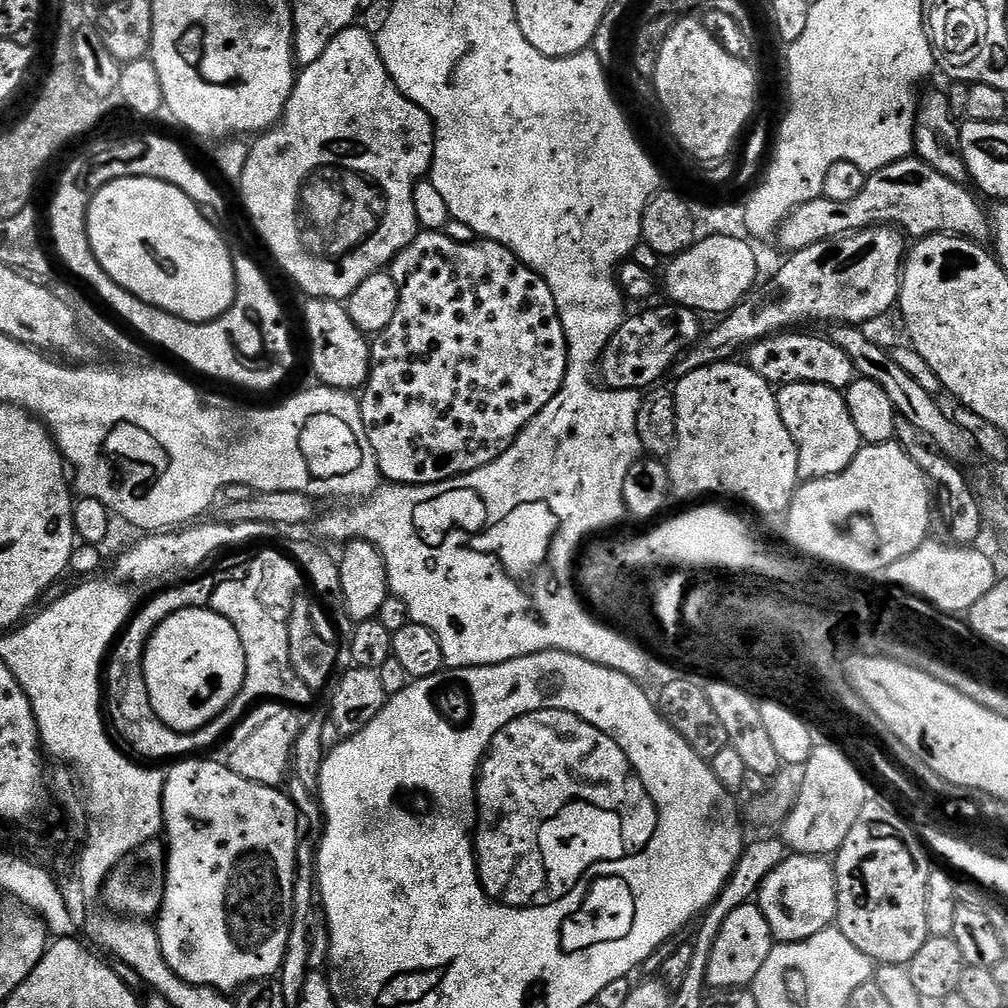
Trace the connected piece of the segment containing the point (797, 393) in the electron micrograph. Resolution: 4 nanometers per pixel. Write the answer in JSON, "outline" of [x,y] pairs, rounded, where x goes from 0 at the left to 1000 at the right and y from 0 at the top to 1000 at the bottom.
{"outline":[[[779,381],[770,389],[772,407],[776,411],[776,419],[780,427],[784,427],[784,435],[788,435],[792,446],[792,470],[795,477],[823,474],[827,470],[835,470],[843,458],[852,450],[855,438],[851,426],[847,423],[847,415],[843,415],[841,398],[838,390],[831,385],[814,381]]]}

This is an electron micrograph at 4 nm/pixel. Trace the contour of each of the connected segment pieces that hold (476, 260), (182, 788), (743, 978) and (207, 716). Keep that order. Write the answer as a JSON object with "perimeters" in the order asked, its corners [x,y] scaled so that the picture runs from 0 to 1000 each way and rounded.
{"perimeters":[[[[414,229],[413,234],[390,256],[387,269],[395,284],[395,308],[383,327],[372,330],[368,338],[369,362],[365,368],[365,379],[356,394],[359,421],[362,423],[365,441],[371,446],[377,463],[377,471],[390,480],[434,480],[451,472],[466,470],[486,458],[490,458],[512,438],[512,432],[524,422],[554,391],[562,375],[563,344],[558,319],[554,315],[554,304],[546,284],[530,268],[526,268],[502,244],[489,238],[477,237],[470,242],[459,242],[443,229]]],[[[198,752],[172,757],[163,771],[167,870],[163,897],[153,920],[157,935],[161,935],[161,946],[177,970],[230,986],[250,972],[273,969],[281,958],[289,927],[294,844],[300,817],[288,790],[278,782],[248,776],[232,768],[225,757],[194,753]]],[[[753,896],[732,899],[732,903],[716,915],[716,923],[712,923],[712,931],[708,931],[708,942],[704,942],[704,956],[700,958],[701,979],[706,982],[741,981],[749,972],[752,962],[756,962],[756,954],[760,954],[767,939],[764,915],[760,915],[760,907],[756,907]]],[[[206,601],[177,605],[153,625],[143,643],[143,672],[153,708],[174,726],[197,727],[236,693],[244,673],[244,649],[236,625]]]]}

